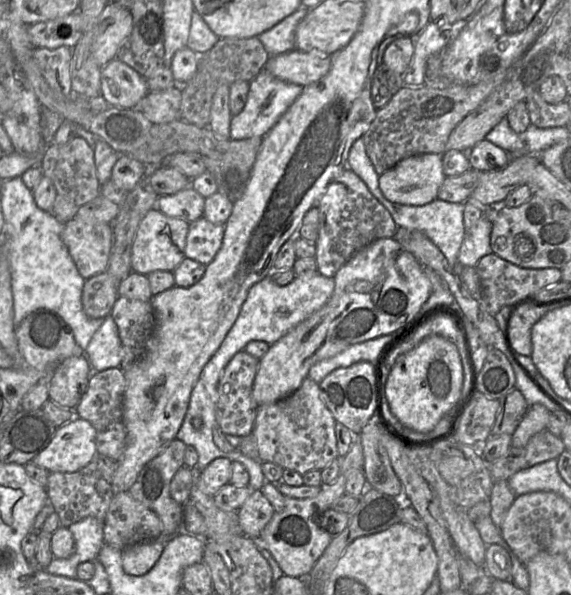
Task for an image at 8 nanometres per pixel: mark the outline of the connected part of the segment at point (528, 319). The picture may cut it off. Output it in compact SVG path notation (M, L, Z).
M525 304L511 315L508 324L508 332L512 346L517 353L524 356L531 356L531 329L533 325L550 310L552 310L552 308Z

